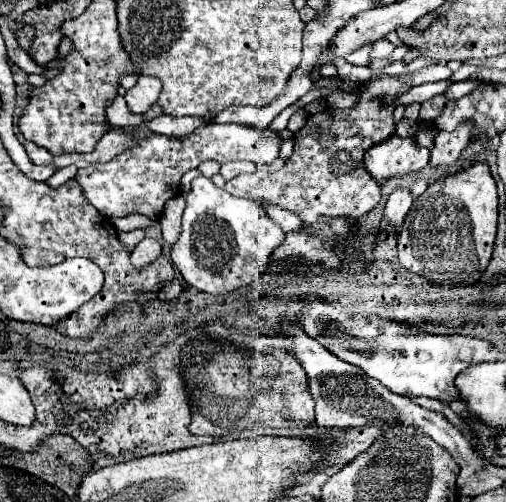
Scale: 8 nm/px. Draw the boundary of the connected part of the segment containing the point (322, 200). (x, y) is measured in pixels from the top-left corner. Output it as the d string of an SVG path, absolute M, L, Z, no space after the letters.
M431 64L431 66L425 66L425 68L421 68L415 76L409 76L409 78L375 78L375 80L369 80L367 84L363 84L359 90L361 90L361 100L359 100L359 104L355 106L355 108L351 108L351 110L323 110L323 112L319 112L319 114L313 114L313 116L309 116L307 118L307 122L305 122L305 126L295 134L295 150L293 150L293 156L287 160L287 164L279 170L279 172L275 172L275 174L271 174L271 172L261 172L261 170L257 170L257 172L253 172L253 174L241 174L241 176L237 176L237 178L233 178L233 180L227 180L227 184L225 184L225 190L229 192L229 194L233 194L233 196L239 196L239 198L249 198L249 200L253 200L253 202L257 202L257 204L261 204L261 202L269 202L269 204L273 204L273 206L279 206L279 208L285 208L285 210L291 210L291 212L295 212L301 220L303 220L303 224L305 226L311 226L313 222L317 222L321 216L345 216L345 218L355 218L355 220L359 220L361 216L365 216L365 214L369 214L371 210L373 210L373 206L379 202L379 198L381 198L381 186L367 174L367 170L365 170L365 166L363 166L363 154L371 148L371 146L375 146L375 144L379 144L379 142L383 142L383 140L387 140L387 138L391 138L391 134L393 134L393 126L395 126L395 122L393 122L393 100L395 98L399 98L401 94L405 94L407 92L407 88L411 88L411 86L417 86L417 84L425 84L425 82L437 82L437 80L447 80L451 76L451 70L447 68L447 66L439 66L439 64Z

